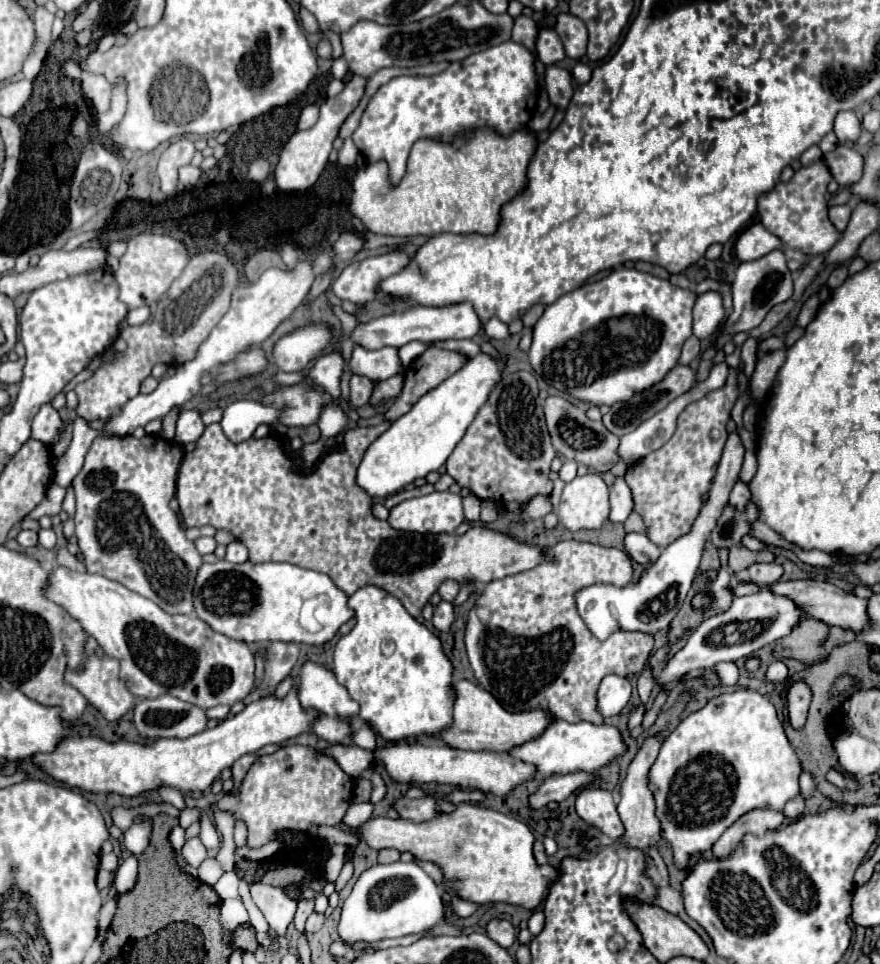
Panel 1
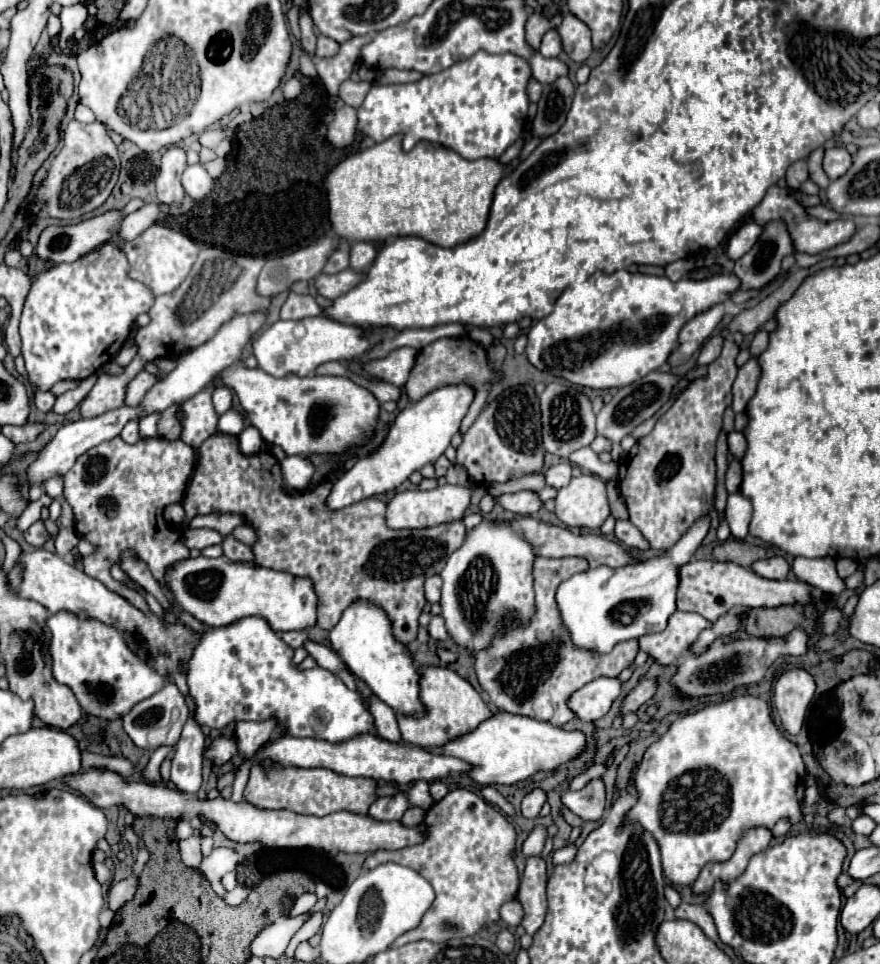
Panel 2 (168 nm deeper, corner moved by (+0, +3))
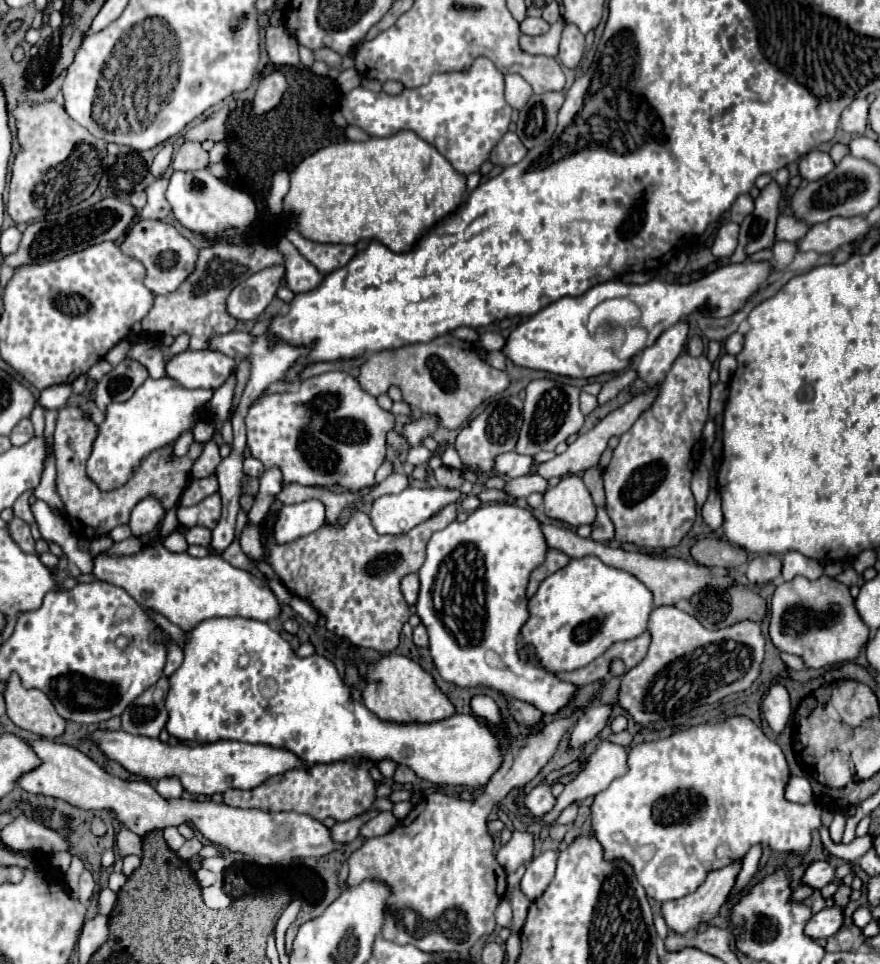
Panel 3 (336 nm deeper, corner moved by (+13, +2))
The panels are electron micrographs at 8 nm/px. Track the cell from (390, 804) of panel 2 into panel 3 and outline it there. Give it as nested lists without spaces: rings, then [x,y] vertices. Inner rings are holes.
[[[366,810],[366,812],[358,814],[358,816],[354,816],[354,818],[346,820],[346,822],[334,824],[334,826],[332,826],[332,838],[336,838],[336,842],[340,842],[340,844],[352,842],[352,840],[360,834],[360,828],[362,828],[368,820],[372,820],[374,816],[378,816],[378,814],[380,814],[378,810]]]

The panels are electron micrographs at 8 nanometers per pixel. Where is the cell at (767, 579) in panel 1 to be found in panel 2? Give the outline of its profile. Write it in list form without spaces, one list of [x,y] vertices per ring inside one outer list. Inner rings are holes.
[[[771,557],[755,561],[751,569],[765,579],[785,579],[789,573],[789,563],[783,557]]]

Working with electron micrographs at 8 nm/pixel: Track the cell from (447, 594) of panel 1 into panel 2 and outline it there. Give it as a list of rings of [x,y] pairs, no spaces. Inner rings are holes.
[[[433,575],[425,581],[425,599],[427,603],[437,603],[441,597],[441,577],[439,575]]]

